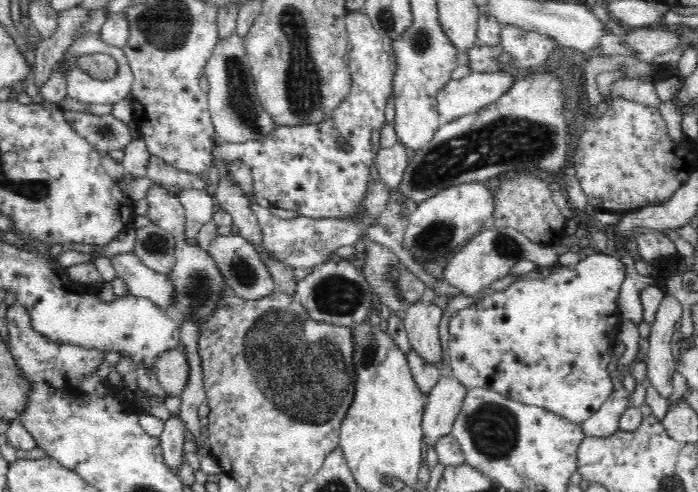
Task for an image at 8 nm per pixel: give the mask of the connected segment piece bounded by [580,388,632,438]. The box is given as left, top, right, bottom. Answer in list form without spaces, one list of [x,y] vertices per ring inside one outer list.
[[[624,388],[613,390],[610,398],[600,406],[600,410],[588,420],[580,423],[585,437],[609,438],[610,435],[620,431],[618,420],[632,402],[630,395],[631,393]]]

